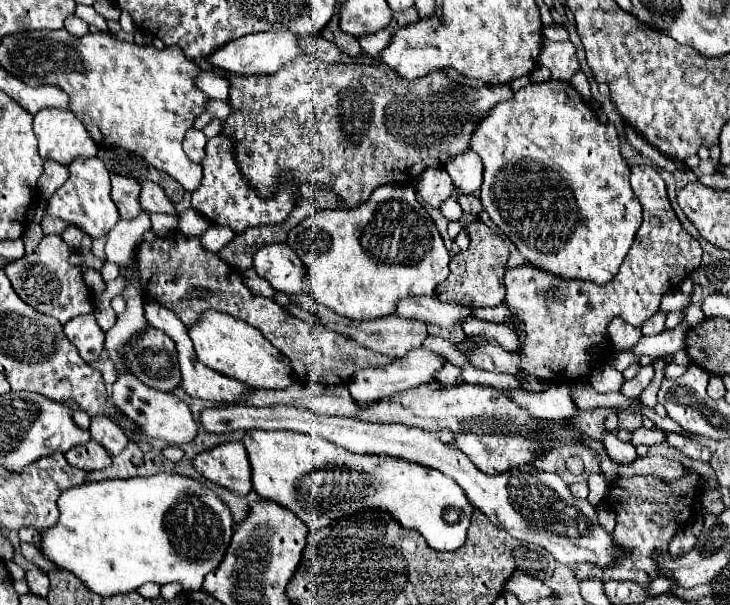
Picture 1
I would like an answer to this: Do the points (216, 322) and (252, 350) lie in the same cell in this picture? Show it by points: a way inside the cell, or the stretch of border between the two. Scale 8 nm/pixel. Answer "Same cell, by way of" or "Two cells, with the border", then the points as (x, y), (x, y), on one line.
Same cell, by way of (240, 341)

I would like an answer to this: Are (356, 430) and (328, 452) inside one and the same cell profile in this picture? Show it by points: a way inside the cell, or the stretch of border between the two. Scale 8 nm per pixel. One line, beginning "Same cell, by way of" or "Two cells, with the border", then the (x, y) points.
Two cells, with the border (279, 430), (290, 430), (322, 437), (322, 439), (326, 439), (326, 441), (330, 441), (330, 443), (343, 447), (352, 453), (403, 459)

